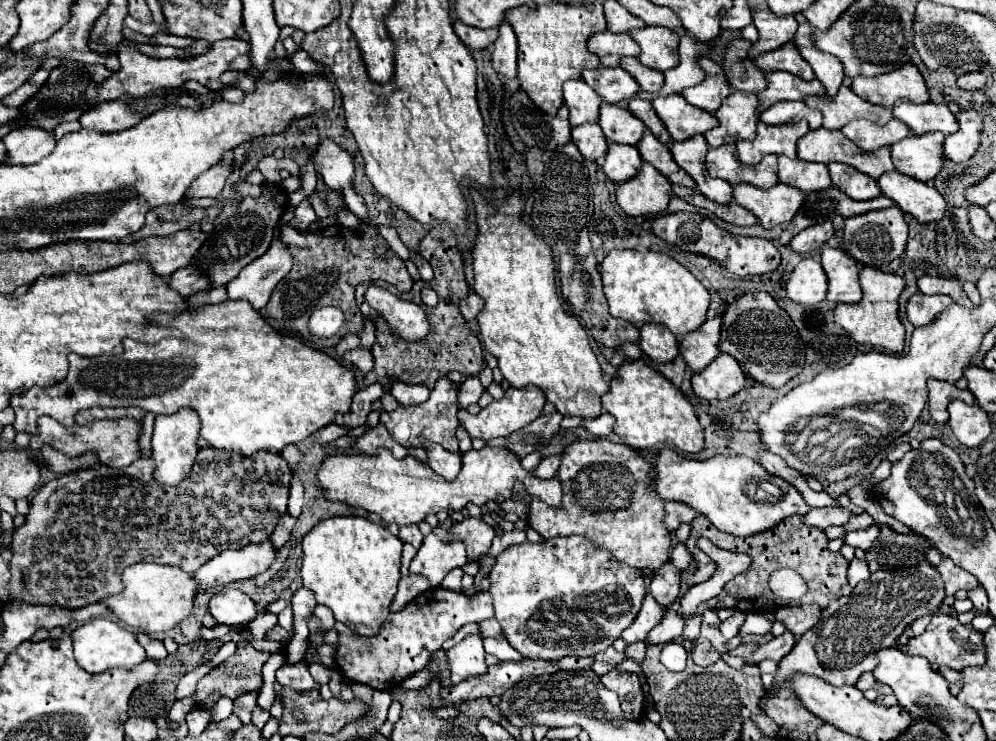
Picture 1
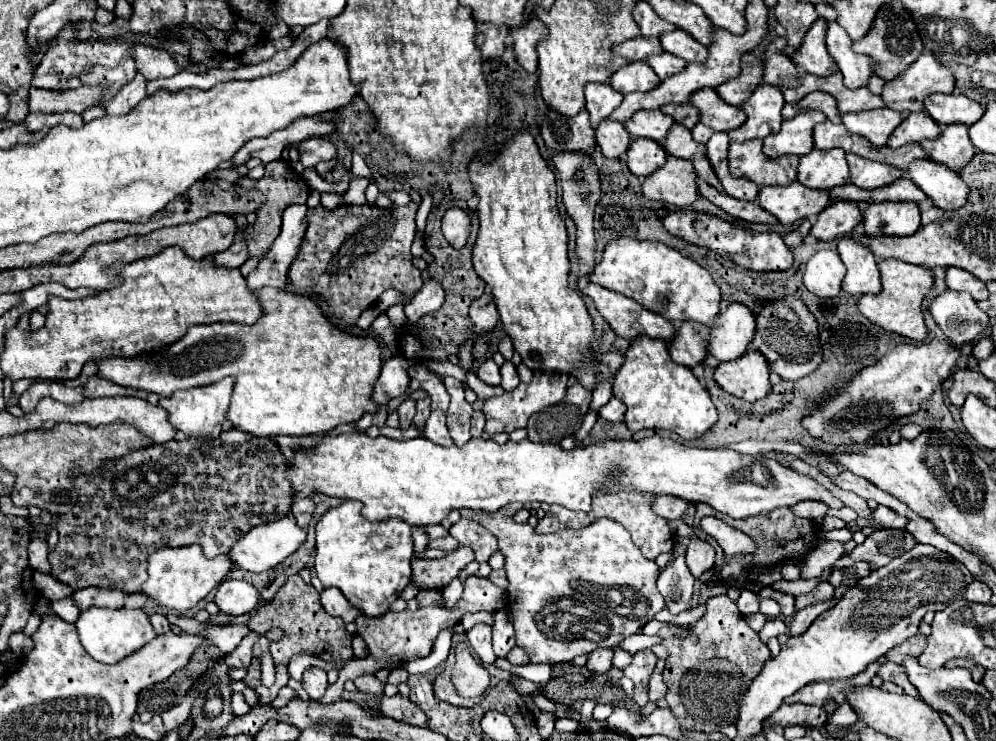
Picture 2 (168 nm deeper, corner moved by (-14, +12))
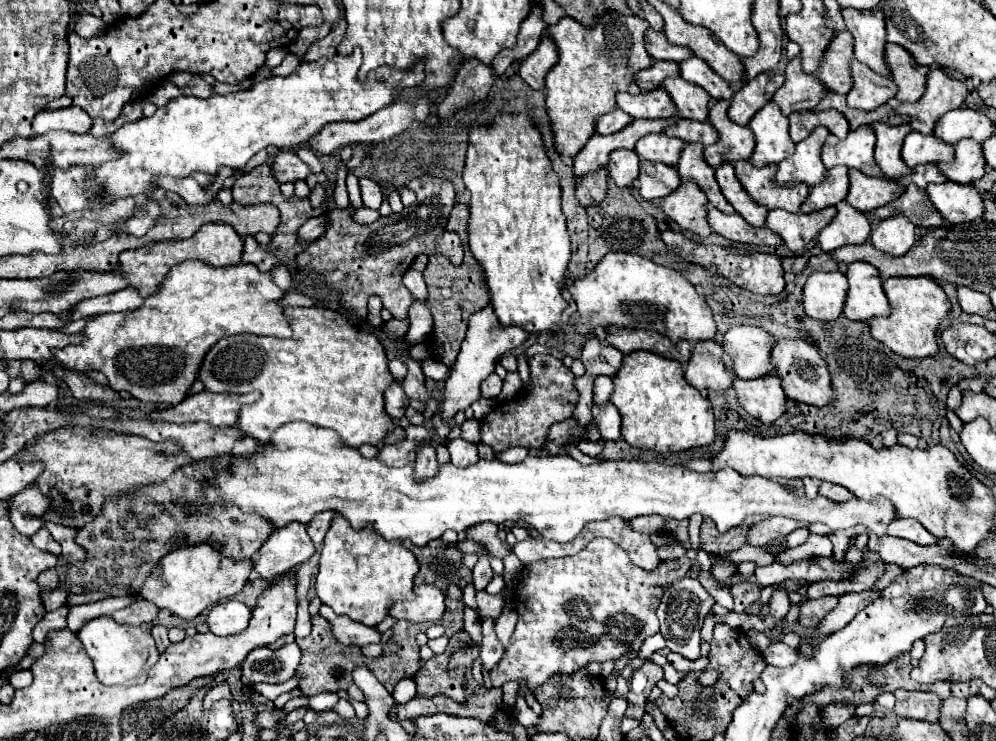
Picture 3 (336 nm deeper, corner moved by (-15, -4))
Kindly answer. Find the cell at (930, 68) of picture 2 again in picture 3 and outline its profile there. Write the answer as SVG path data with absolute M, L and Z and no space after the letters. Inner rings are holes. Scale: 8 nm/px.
M934 68L928 74L926 92L914 104L900 104L896 108L898 114L908 114L910 126L922 134L932 134L936 120L944 116L948 110L958 110L966 100L966 84L948 76L944 70Z

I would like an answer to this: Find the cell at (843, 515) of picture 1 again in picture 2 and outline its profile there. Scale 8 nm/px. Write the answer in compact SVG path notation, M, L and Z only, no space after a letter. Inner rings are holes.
M805 500L805 502L801 502L801 504L795 504L791 510L793 510L795 516L799 516L799 518L811 518L811 520L815 520L815 518L823 518L829 508L827 508L827 504L823 504L823 502Z

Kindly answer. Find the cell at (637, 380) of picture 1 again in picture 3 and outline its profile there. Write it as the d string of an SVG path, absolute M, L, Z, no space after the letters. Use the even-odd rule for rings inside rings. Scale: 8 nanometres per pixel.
M632 352L616 372L610 402L622 416L622 438L636 448L656 452L680 452L714 442L712 406L684 380L684 368L676 360L652 352Z

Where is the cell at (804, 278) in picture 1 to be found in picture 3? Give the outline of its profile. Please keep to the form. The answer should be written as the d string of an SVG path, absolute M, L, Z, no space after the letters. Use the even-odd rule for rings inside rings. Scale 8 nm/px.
M812 272L804 284L804 312L816 320L836 320L842 314L848 294L844 272Z

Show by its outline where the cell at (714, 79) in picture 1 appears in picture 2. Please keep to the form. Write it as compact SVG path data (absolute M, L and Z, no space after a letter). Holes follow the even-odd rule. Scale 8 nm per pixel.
M753 54L741 56L741 74L737 78L731 78L715 88L715 92L731 106L741 106L751 92L761 84L763 76L763 62L761 58Z

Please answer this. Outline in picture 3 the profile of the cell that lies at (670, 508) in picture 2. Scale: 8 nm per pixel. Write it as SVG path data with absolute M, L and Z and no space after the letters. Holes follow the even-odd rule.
M638 516L638 518L632 518L628 524L632 524L632 528L636 532L654 534L654 532L660 532L662 530L664 520L662 520L662 516Z

